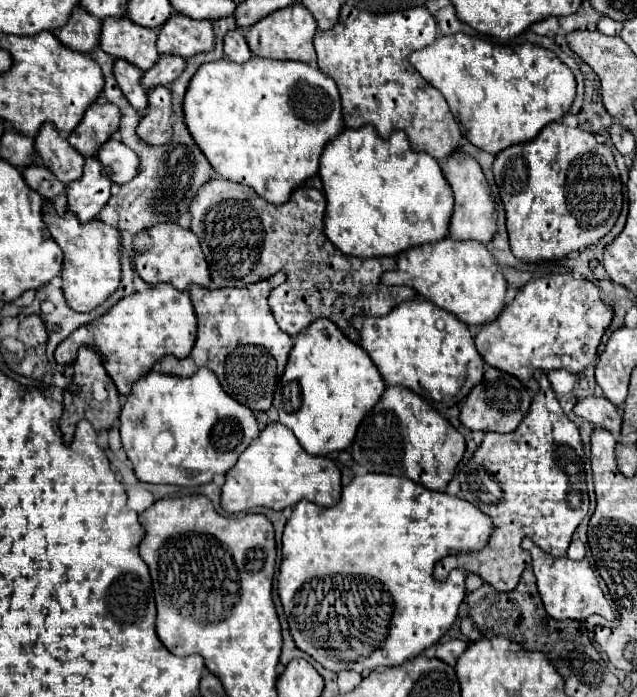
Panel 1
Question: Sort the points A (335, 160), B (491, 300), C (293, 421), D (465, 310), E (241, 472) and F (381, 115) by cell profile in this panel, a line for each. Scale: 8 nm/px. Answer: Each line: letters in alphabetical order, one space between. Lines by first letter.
A
B D
C
E
F

